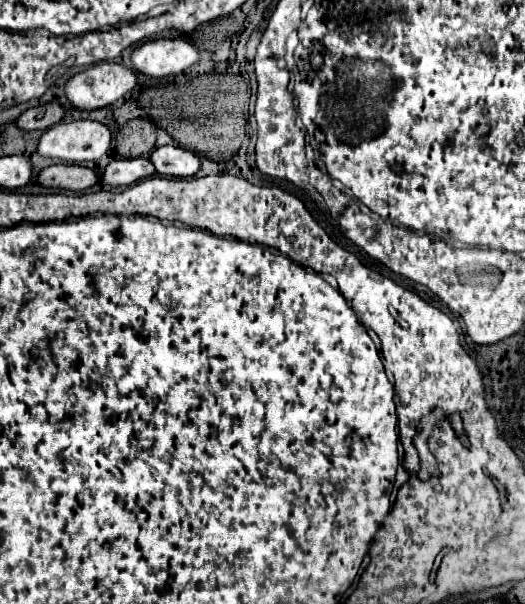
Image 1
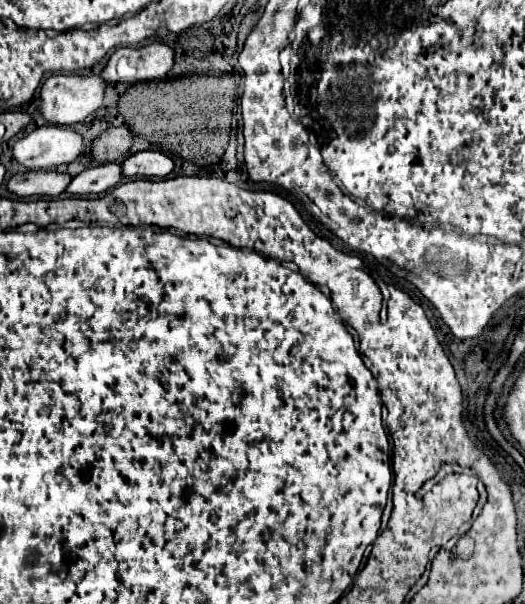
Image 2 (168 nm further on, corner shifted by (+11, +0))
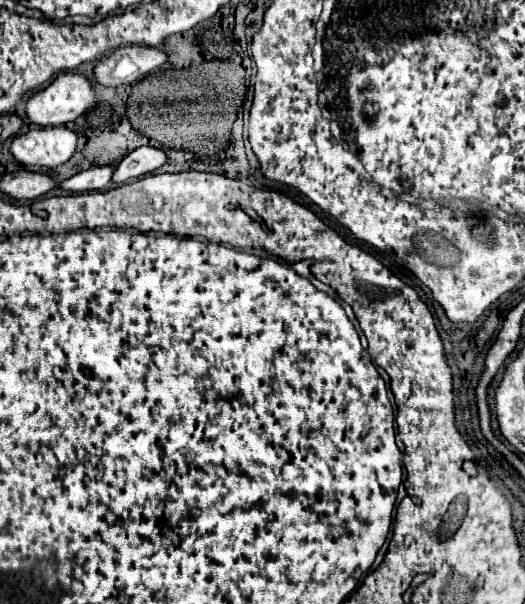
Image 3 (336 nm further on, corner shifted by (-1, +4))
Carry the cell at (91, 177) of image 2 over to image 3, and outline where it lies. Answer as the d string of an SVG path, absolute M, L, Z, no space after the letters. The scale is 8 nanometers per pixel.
M94 166L60 182L60 188L72 194L104 190L112 184L112 174L114 174L114 166Z

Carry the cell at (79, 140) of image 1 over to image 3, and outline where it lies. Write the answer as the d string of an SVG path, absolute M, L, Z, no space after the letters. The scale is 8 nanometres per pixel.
M64 126L36 128L14 136L10 154L24 166L56 168L68 162L76 150L78 136Z

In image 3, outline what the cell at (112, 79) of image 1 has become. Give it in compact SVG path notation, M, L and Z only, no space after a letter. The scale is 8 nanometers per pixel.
M66 72L56 76L44 90L28 98L26 116L32 124L38 124L38 126L60 126L60 124L76 120L78 116L84 116L94 106L94 102L96 102L96 96L94 96L90 80L82 74Z

